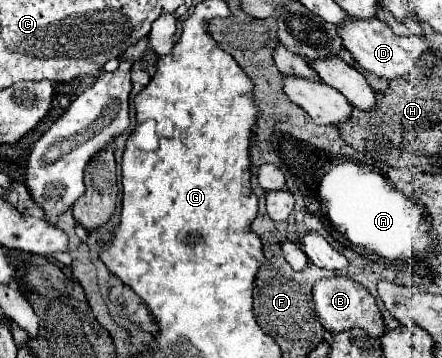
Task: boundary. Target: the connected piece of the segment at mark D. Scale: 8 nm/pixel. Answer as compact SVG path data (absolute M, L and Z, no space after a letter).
M348 18L348 22L338 26L338 34L344 40L344 48L352 52L352 56L364 70L368 70L380 78L386 78L386 80L402 78L414 66L416 58L426 50L424 40L420 40L416 36L396 36L390 30L390 26L380 22L378 18L372 18L372 20Z

